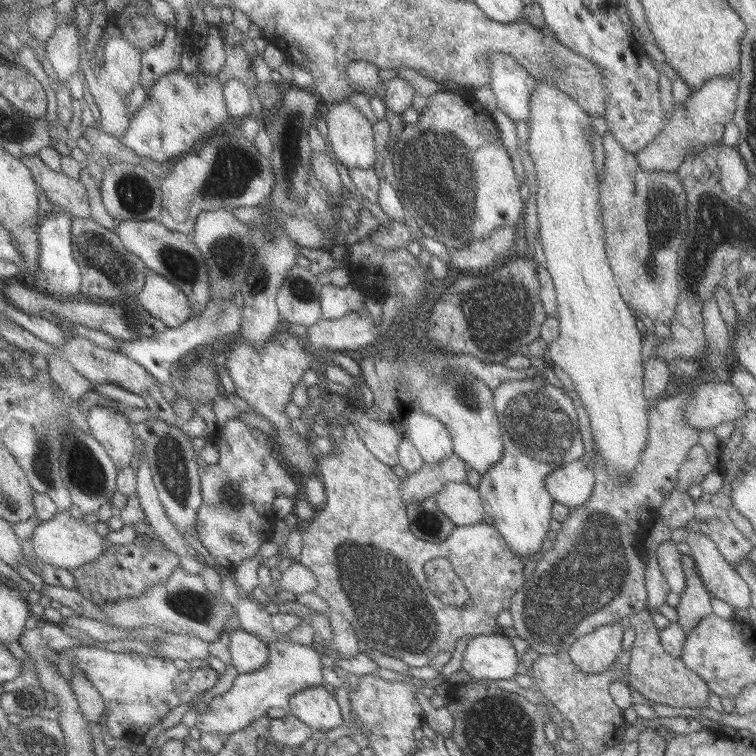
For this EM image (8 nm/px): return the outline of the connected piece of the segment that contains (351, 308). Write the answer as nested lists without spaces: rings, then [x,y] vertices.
[[[318,286],[320,318],[335,320],[345,314],[355,314],[357,307],[363,306],[365,296],[355,287],[336,288],[335,286]]]

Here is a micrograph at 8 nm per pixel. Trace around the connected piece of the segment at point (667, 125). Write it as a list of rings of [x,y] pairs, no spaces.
[[[737,72],[731,77],[707,79],[699,89],[691,91],[680,106],[673,106],[669,118],[665,118],[661,131],[646,147],[634,153],[639,168],[647,172],[674,172],[681,161],[689,155],[693,146],[716,148],[727,122],[732,120],[736,109]]]

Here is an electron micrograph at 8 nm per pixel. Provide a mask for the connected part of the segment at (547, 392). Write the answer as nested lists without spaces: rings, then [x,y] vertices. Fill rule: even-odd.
[[[540,375],[498,384],[492,392],[492,405],[503,438],[503,452],[499,461],[480,475],[476,490],[485,514],[491,518],[490,526],[495,528],[509,552],[527,561],[541,551],[541,543],[549,530],[554,502],[543,486],[545,475],[583,456],[577,416],[565,392],[554,388]]]

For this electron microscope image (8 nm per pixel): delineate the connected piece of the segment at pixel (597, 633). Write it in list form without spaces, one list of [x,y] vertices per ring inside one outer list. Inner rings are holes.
[[[619,622],[603,624],[603,626],[593,628],[593,630],[586,635],[578,636],[575,641],[567,647],[567,656],[569,656],[575,668],[581,672],[599,674],[606,671],[620,654],[622,634],[623,628]]]

